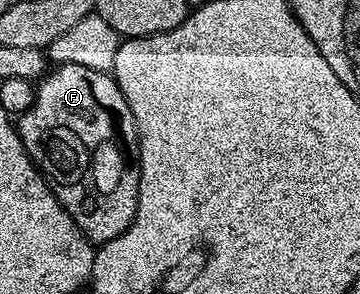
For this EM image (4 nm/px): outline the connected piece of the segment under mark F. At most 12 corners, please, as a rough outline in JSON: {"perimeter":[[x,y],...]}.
{"perimeter":[[57,64],[17,120],[91,243],[138,208],[138,130],[113,74]]}

